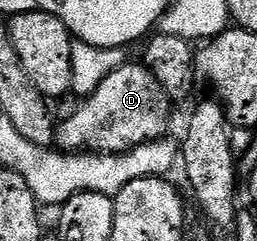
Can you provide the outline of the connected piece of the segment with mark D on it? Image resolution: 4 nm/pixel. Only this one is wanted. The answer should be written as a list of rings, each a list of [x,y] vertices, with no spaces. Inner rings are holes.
[[[126,63],[111,71],[99,83],[97,89],[80,103],[82,105],[62,125],[60,122],[55,129],[56,144],[70,154],[84,154],[86,151],[90,154],[123,154],[130,149],[147,144],[149,141],[155,141],[166,136],[165,124],[169,121],[171,101],[170,98],[165,96],[165,93],[159,87],[159,83],[151,75],[151,71],[145,68],[144,64],[132,65],[132,63]]]

